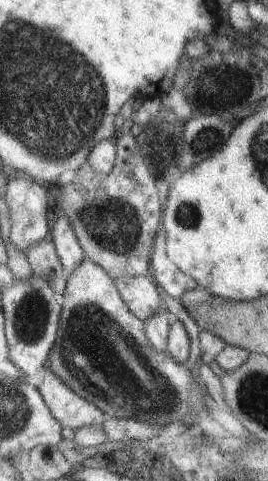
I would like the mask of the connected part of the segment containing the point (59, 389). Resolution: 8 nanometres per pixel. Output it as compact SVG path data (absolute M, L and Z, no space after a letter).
M44 366L44 377L38 386L51 415L62 425L76 430L101 424L107 417L94 403L76 394L55 372Z

